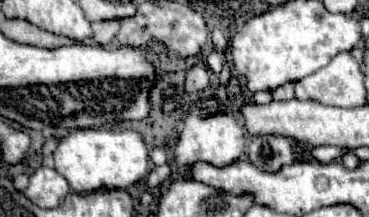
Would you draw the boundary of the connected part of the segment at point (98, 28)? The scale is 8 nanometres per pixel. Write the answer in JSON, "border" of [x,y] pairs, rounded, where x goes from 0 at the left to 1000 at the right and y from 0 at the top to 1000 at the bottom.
{"border":[[[255,101],[249,111],[249,138],[255,138],[249,184],[266,203],[298,203],[314,184],[320,129],[325,129],[325,101]]]}

